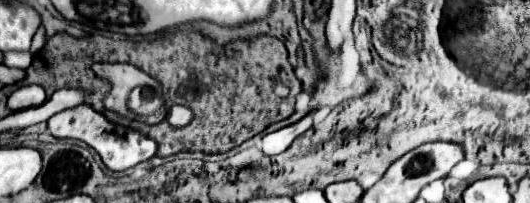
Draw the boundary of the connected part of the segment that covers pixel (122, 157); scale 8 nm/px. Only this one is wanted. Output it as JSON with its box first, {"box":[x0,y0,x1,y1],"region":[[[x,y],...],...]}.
{"box":[47,106,157,172],"region":[[[77,106],[71,110],[63,110],[47,120],[47,128],[55,138],[73,138],[73,140],[87,142],[91,148],[95,148],[99,152],[103,164],[115,172],[127,170],[143,160],[149,160],[157,152],[155,140],[143,136],[141,132],[137,132],[133,128],[125,128],[125,126],[109,122],[103,114],[95,112],[91,106]]]}

